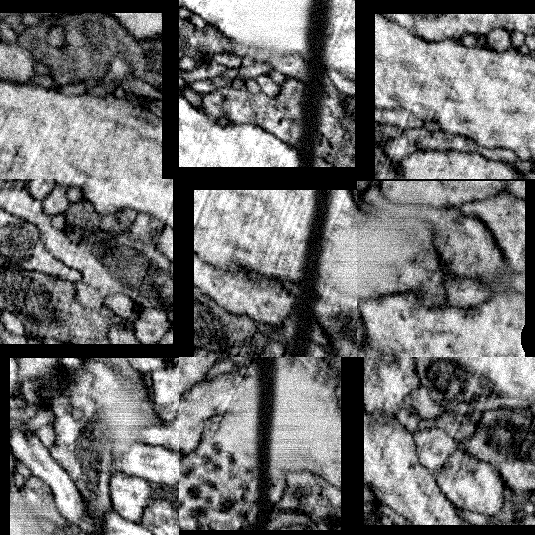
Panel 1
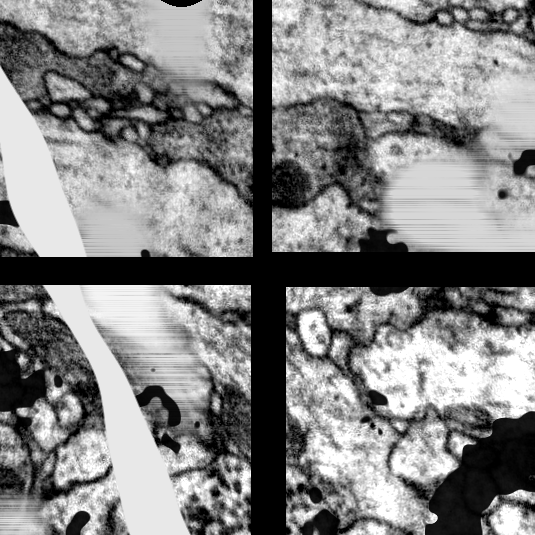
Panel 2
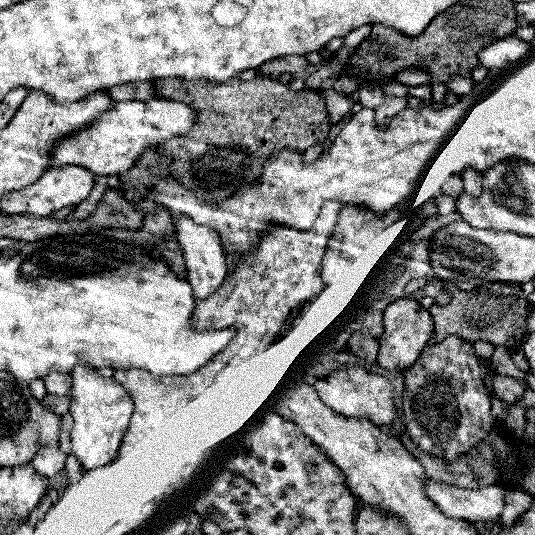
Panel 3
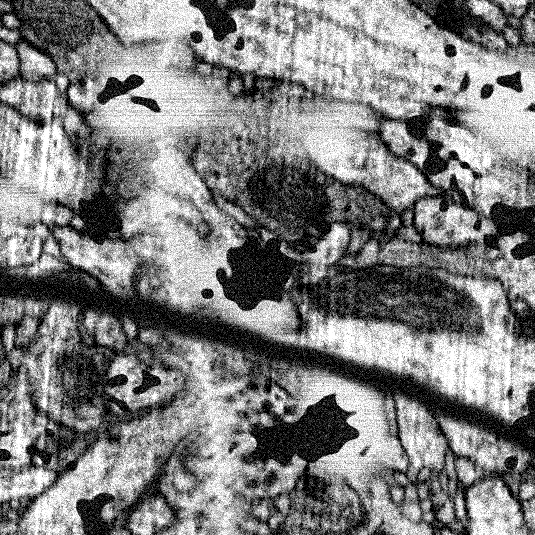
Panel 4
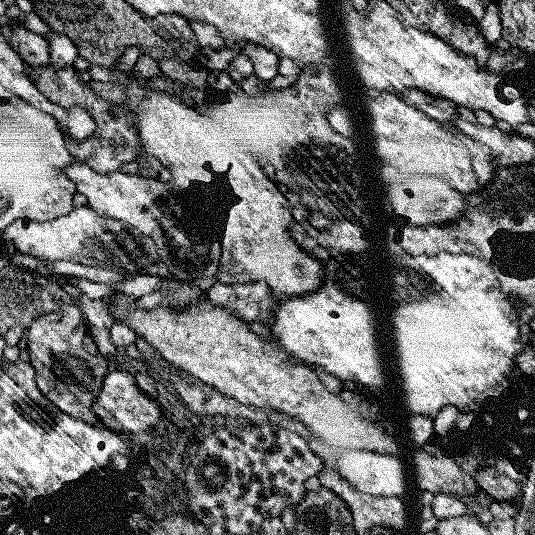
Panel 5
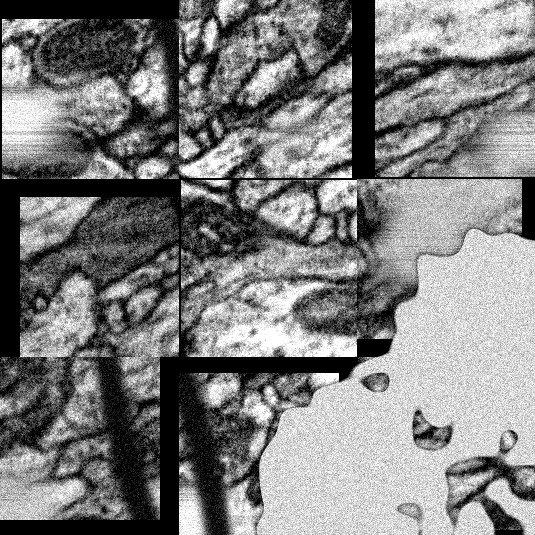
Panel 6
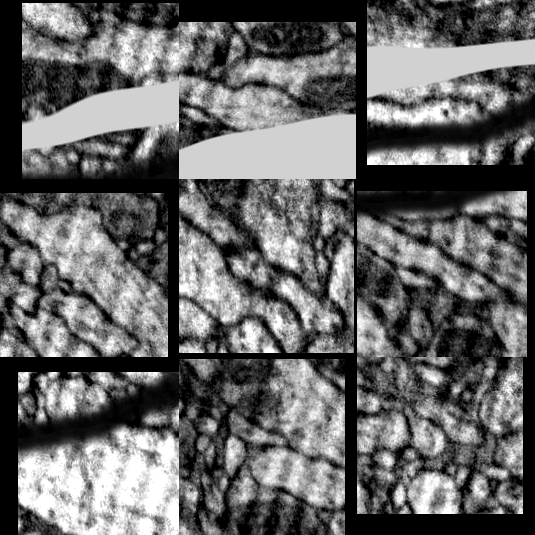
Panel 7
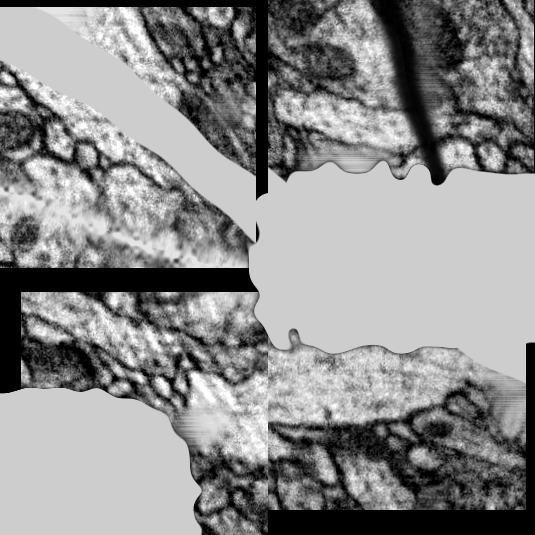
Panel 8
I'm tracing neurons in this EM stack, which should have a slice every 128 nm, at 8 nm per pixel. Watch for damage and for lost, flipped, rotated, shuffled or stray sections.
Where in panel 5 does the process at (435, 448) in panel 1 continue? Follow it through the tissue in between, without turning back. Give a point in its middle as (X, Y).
(444, 506)

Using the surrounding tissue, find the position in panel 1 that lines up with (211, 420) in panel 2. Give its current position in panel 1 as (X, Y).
(249, 371)

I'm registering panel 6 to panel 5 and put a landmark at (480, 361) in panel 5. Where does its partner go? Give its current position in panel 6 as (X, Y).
(368, 193)

